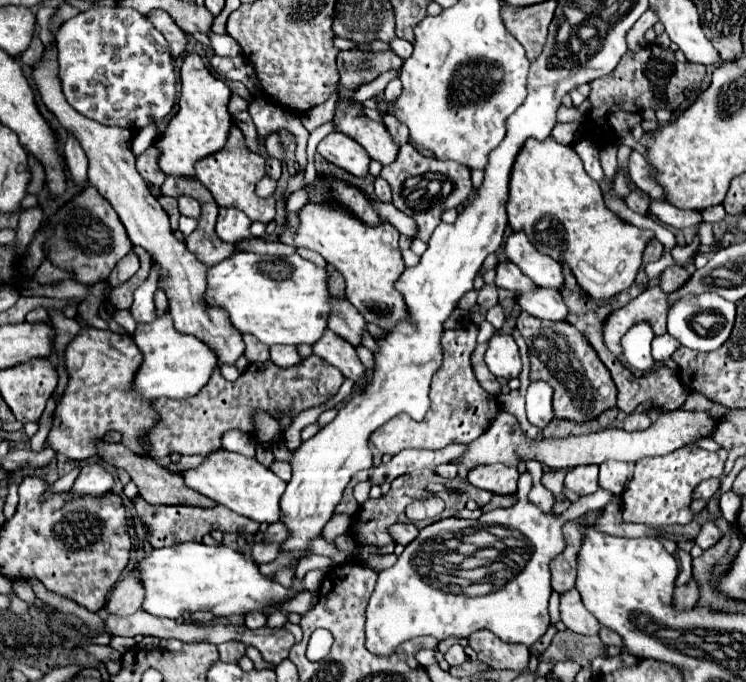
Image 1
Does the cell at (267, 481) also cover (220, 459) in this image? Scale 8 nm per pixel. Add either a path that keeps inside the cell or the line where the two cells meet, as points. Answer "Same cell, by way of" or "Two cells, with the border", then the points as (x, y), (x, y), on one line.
Same cell, by way of (240, 475)

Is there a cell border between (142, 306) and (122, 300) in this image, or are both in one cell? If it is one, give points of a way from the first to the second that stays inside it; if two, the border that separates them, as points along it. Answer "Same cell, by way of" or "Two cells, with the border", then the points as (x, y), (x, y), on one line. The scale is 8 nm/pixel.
Two cells, with the border (130, 310), (130, 307), (133, 305), (134, 291), (137, 290), (139, 286), (142, 286), (142, 283), (145, 283), (145, 280), (149, 277), (151, 264)

